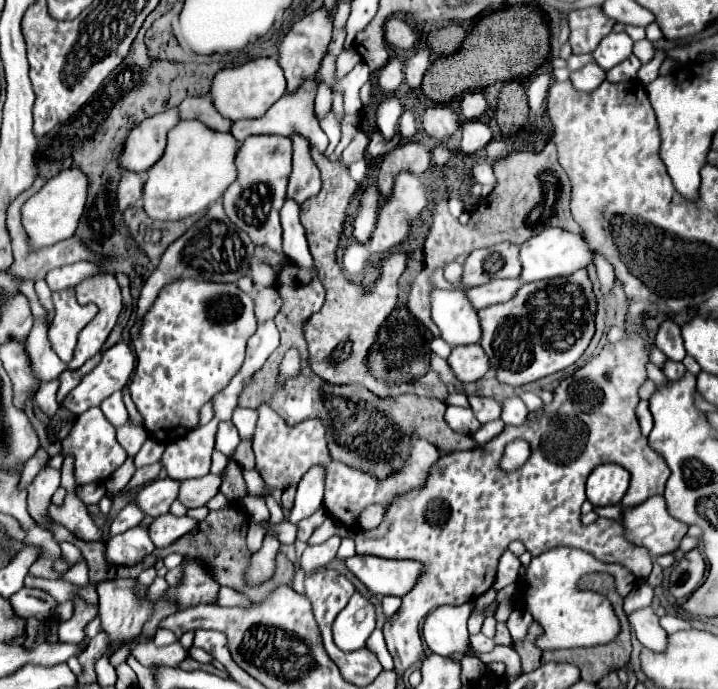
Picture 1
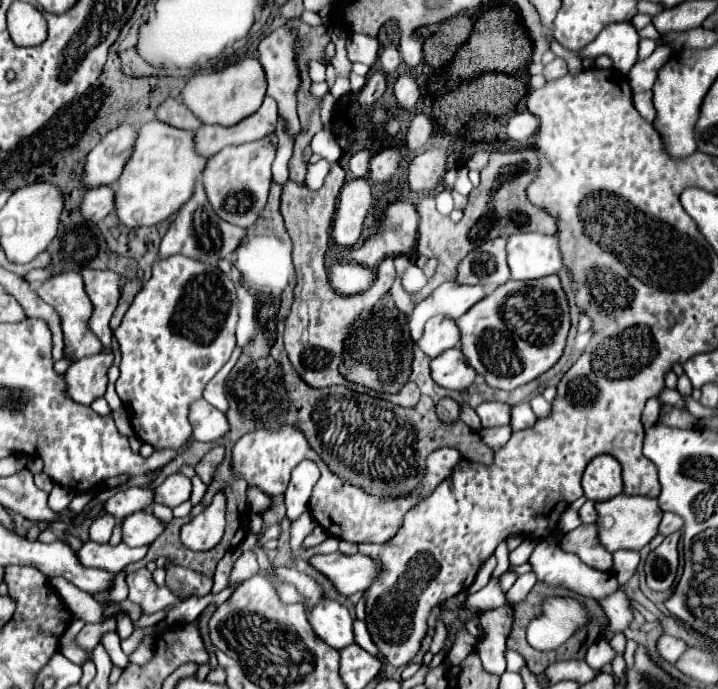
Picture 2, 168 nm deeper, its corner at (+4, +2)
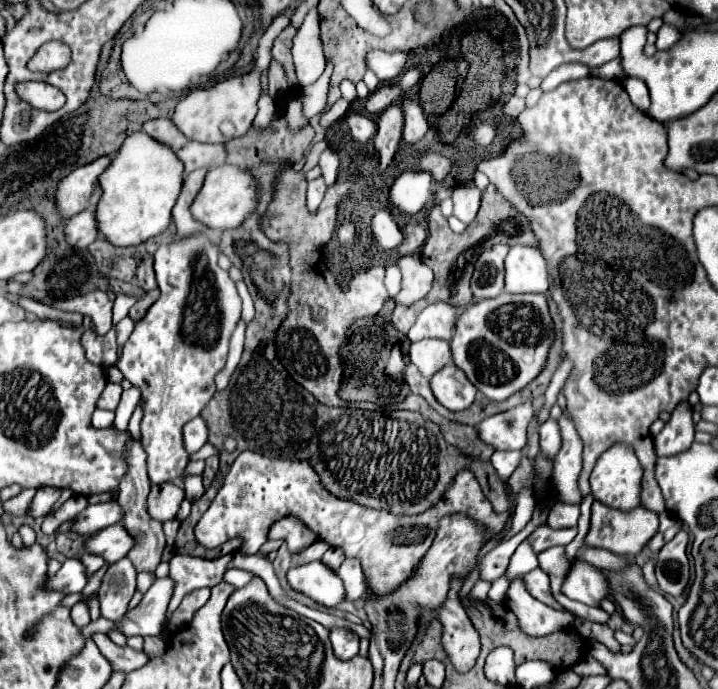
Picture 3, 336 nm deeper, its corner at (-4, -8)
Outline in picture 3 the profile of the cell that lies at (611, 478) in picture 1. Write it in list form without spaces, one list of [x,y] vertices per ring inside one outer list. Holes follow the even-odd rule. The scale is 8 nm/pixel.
[[[615,444],[607,452],[601,454],[597,460],[593,472],[591,472],[591,494],[595,500],[599,500],[605,506],[619,508],[619,510],[631,510],[639,506],[639,492],[641,492],[641,464],[627,444]]]

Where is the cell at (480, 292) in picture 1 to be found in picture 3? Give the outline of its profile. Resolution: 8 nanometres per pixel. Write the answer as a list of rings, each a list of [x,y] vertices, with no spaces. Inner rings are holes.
[[[435,302],[427,306],[417,322],[409,330],[409,340],[419,342],[423,338],[443,338],[451,340],[455,334],[455,322],[459,318],[459,308],[449,302]]]

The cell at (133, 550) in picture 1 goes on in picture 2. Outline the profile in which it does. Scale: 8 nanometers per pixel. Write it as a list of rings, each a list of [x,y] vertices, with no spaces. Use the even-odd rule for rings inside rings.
[[[85,542],[79,550],[75,550],[75,554],[79,556],[79,562],[87,568],[103,568],[109,572],[121,572],[127,564],[141,560],[147,554],[149,546],[139,546],[139,548],[131,548],[127,544],[117,544],[117,546],[109,546],[109,544],[95,544],[95,542]]]

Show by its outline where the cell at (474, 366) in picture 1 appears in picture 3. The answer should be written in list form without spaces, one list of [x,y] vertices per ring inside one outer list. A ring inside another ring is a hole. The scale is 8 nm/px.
[[[455,364],[445,366],[431,378],[435,398],[449,410],[465,410],[473,404],[477,388],[469,382],[465,372]]]

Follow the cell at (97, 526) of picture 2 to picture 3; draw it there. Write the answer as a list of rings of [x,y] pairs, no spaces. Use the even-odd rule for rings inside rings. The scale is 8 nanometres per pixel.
[[[91,552],[83,554],[83,556],[81,556],[81,562],[87,566],[87,574],[89,574],[89,576],[91,576],[93,572],[97,572],[97,570],[105,564],[105,560],[103,560],[99,554],[91,554]]]

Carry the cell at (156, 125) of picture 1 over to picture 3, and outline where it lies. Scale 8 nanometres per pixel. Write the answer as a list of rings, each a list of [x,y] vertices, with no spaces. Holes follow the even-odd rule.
[[[101,156],[87,166],[73,170],[63,182],[59,182],[57,208],[63,218],[71,218],[83,210],[93,210],[101,200],[99,176],[109,168],[111,156]]]

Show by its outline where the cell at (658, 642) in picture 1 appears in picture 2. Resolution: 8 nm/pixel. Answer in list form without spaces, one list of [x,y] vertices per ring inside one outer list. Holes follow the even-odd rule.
[[[663,634],[663,636],[659,638],[659,652],[661,652],[661,656],[663,656],[665,660],[669,660],[669,662],[679,660],[679,656],[681,656],[685,650],[687,650],[687,644],[685,644],[683,640],[679,640],[679,638],[673,638],[673,636],[669,636],[669,634]]]

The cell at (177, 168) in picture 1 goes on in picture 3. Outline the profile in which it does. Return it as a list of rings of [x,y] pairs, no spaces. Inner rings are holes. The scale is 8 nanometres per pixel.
[[[135,132],[119,148],[119,154],[113,156],[99,184],[103,188],[103,196],[97,204],[101,236],[115,246],[137,246],[161,234],[171,224],[171,210],[183,186],[183,162],[171,146],[145,132]]]

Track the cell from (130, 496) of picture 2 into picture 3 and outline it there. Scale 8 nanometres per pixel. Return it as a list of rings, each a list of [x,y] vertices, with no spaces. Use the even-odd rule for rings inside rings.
[[[105,502],[105,504],[89,504],[81,514],[75,516],[73,530],[79,534],[95,534],[107,526],[113,526],[123,520],[123,508],[119,502]]]

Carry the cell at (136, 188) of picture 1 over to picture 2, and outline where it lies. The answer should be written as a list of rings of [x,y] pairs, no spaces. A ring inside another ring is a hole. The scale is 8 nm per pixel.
[[[99,186],[99,188],[91,188],[85,192],[83,200],[81,200],[81,216],[83,220],[97,224],[99,220],[103,220],[109,212],[113,212],[115,204],[113,204],[113,190],[111,186]]]

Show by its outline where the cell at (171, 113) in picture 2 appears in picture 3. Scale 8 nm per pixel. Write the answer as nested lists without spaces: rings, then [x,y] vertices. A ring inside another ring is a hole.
[[[169,118],[149,120],[149,122],[145,122],[143,130],[145,130],[147,134],[155,136],[155,140],[159,140],[159,142],[163,142],[163,144],[169,144],[169,146],[175,148],[175,150],[181,150],[181,148],[189,142],[189,138],[187,138]]]

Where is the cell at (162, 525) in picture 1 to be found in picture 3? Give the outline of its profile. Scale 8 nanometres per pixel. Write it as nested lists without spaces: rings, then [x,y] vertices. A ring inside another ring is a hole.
[[[119,522],[115,526],[111,526],[107,530],[99,530],[95,536],[91,536],[87,542],[87,552],[101,554],[105,558],[105,562],[113,564],[119,558],[125,558],[133,546],[135,546],[135,540],[127,532],[127,528]]]

